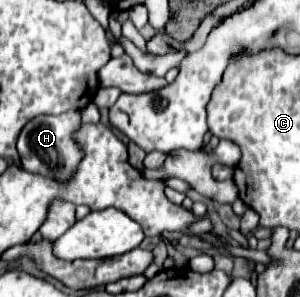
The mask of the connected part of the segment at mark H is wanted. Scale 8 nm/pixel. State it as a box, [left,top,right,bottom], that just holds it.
[17,109,83,181]

